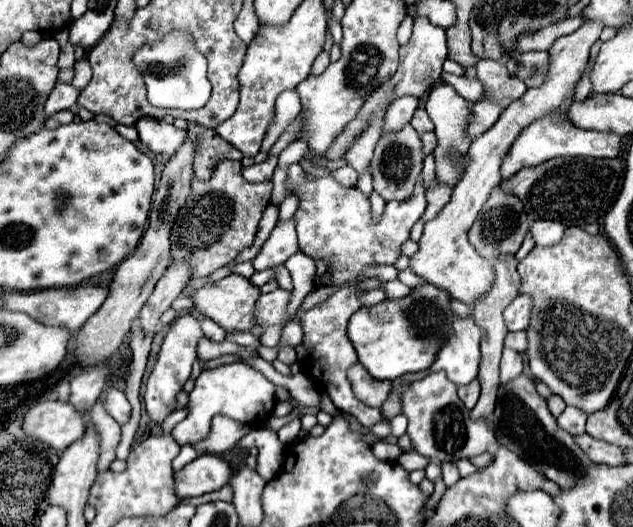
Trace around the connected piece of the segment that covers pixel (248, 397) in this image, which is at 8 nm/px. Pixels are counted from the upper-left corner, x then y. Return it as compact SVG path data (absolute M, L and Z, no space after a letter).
M232 362L212 370L202 370L194 390L190 392L190 402L188 402L190 414L188 418L184 418L180 424L172 428L172 438L180 446L202 440L210 432L210 420L214 414L224 414L244 424L266 422L274 412L274 404L276 404L274 390L276 386L270 380L266 380L262 372L250 368L244 362Z

